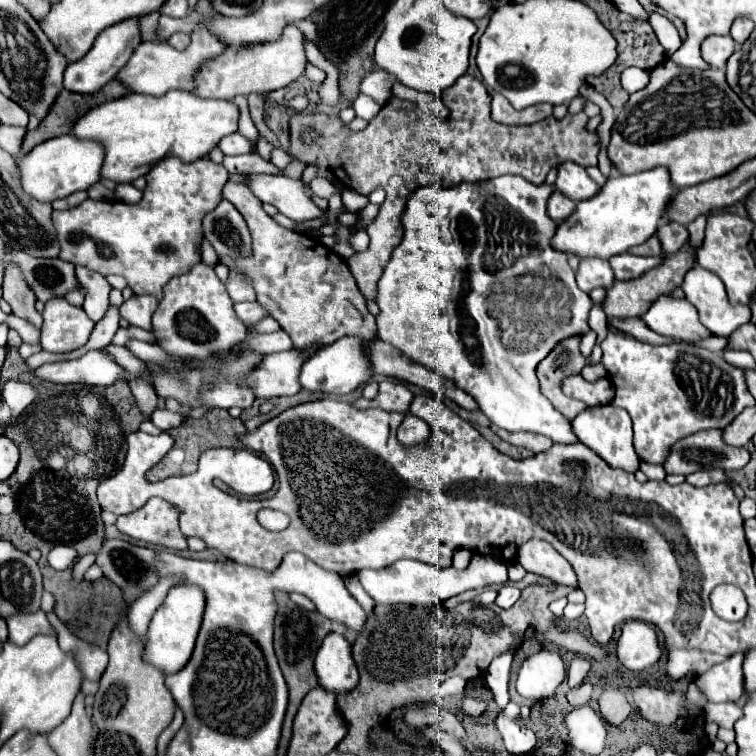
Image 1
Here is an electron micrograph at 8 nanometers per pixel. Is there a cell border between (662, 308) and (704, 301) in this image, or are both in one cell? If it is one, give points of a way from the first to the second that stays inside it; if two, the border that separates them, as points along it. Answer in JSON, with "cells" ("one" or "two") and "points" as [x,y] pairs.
{"cells":"two","points":[[685,299],[688,299],[688,302],[691,302],[693,307],[696,307],[700,322],[713,335]]}

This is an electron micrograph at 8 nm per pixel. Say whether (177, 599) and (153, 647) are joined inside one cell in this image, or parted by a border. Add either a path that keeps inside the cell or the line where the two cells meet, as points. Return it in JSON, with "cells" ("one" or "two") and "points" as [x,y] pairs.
{"cells":"one","points":[[158,650]]}

